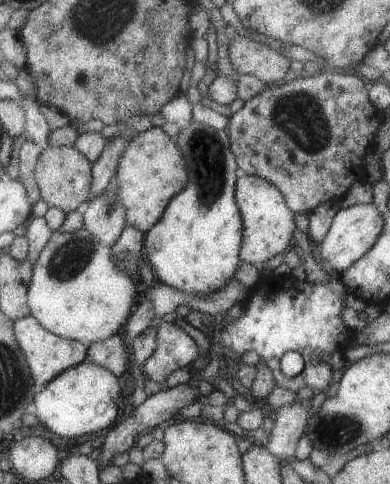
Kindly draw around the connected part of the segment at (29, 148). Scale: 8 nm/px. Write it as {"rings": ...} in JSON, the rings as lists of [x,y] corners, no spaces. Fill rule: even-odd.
{"rings":[[[28,139],[21,145],[18,152],[19,178],[26,184],[31,200],[35,203],[42,199],[42,190],[36,177],[36,166],[43,151],[44,148],[42,146]]]}

